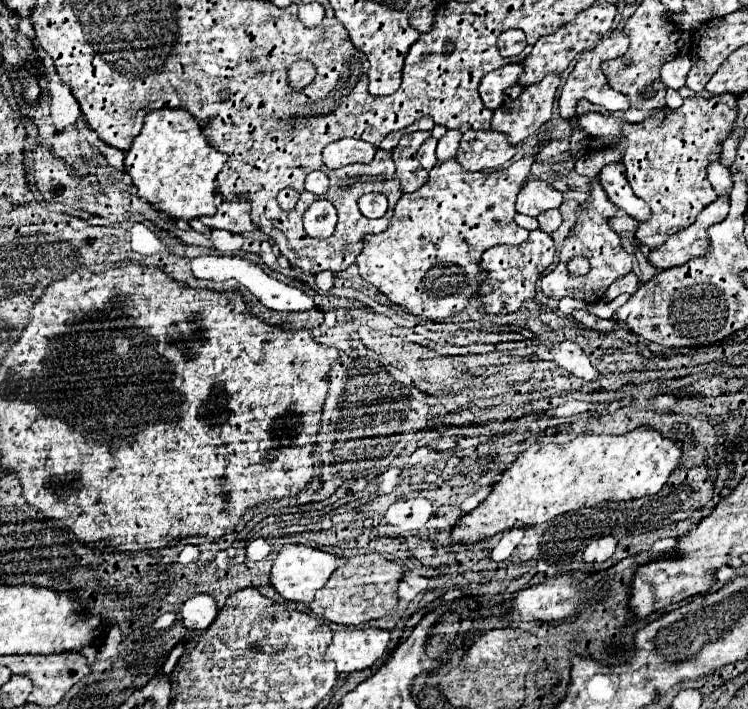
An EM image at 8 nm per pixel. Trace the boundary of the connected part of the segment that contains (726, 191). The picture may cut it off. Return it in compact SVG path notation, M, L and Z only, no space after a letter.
M714 162L708 166L708 180L718 196L730 196L732 188L732 172L728 166L722 166L720 162Z

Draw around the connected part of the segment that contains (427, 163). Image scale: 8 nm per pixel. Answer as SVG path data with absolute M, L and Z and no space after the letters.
M428 138L428 140L420 146L420 150L418 150L416 156L418 156L418 160L420 160L420 166L430 172L430 170L436 166L436 138Z

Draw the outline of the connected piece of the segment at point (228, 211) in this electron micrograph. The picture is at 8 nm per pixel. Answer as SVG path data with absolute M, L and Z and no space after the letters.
M234 200L234 202L222 202L222 206L218 208L216 216L202 216L200 218L202 224L206 224L208 228L216 228L216 230L228 230L232 234L244 234L254 230L256 226L250 220L250 204L244 200Z

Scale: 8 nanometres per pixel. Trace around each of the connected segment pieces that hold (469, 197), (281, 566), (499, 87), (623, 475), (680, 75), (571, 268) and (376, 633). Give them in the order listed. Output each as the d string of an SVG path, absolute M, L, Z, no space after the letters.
M540 150L514 162L510 168L490 172L488 176L484 172L468 172L456 160L438 164L422 188L400 198L388 230L382 234L368 234L364 238L364 248L356 258L360 276L386 294L392 304L402 306L406 312L420 318L442 320L466 308L470 298L476 294L480 280L484 278L484 274L476 274L480 256L498 244L522 244L530 234L514 222L516 192L520 192L524 186L538 152Z
M286 544L280 548L274 560L274 566L270 570L270 586L274 586L274 590L288 602L310 604L314 600L316 590L320 590L326 584L328 576L332 576L338 564L340 564L340 558L330 552L324 552L312 546L302 546L302 544L296 544L296 546Z
M506 64L490 74L486 74L480 82L480 98L488 110L496 110L504 102L504 90L516 84L516 76L520 76L522 64Z
M636 428L624 436L588 434L588 436L578 436L566 444L544 444L544 446L534 444L526 452L522 452L514 460L514 464L502 474L502 478L492 486L488 498L456 522L450 536L458 544L476 544L510 528L540 526L560 514L576 512L582 506L596 508L602 502L626 502L648 494L658 494L666 484L668 476L672 474L672 470L678 466L680 454L682 454L680 442L662 438L652 428Z
M680 54L680 56L676 56L676 60L672 60L670 64L666 64L666 66L662 68L660 80L662 80L662 84L666 84L668 88L680 90L680 88L686 84L688 70L690 70L690 58L688 58L688 54Z
M576 256L572 262L568 262L568 272L572 276L584 276L584 272L588 274L588 270L590 270L590 262L582 256Z
M344 628L334 632L324 660L336 662L340 674L366 670L384 654L388 640L390 632L380 628Z

